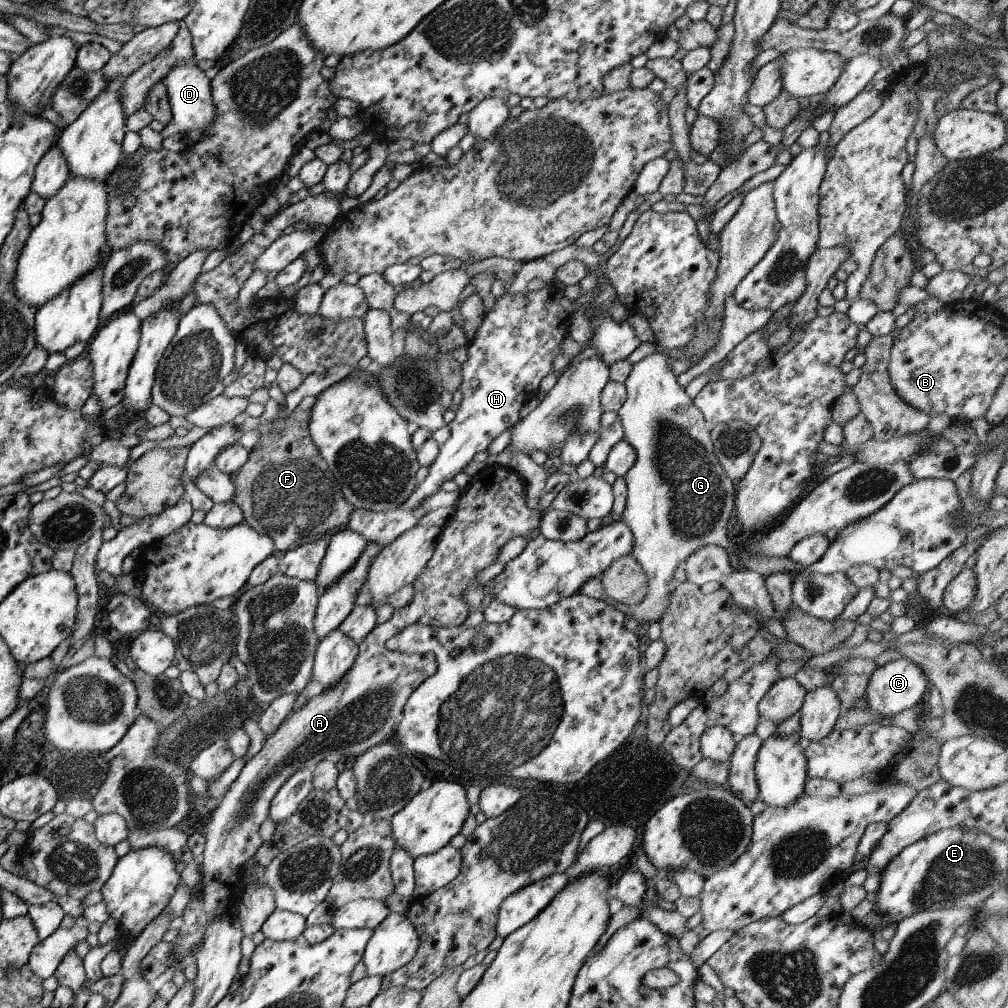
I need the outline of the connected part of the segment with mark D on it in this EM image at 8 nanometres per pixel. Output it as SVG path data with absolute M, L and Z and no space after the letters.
M191 58L182 61L165 76L161 82L165 86L169 105L171 121L159 132L162 140L176 135L178 133L186 134L193 130L197 130L200 134L205 131L215 119L215 110L211 97L210 80L205 78L204 72L199 70L195 65L195 60Z

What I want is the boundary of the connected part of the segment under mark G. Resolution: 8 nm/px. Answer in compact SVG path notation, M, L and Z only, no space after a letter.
M657 340L652 344L659 348L632 365L627 379L623 382L626 389L625 403L616 413L619 416L624 438L622 439L634 451L633 466L624 475L626 496L621 522L631 532L633 538L632 558L639 564L646 577L645 597L635 605L625 606L605 596L603 602L613 606L624 615L635 619L637 623L653 624L658 622L670 606L672 596L667 584L675 570L686 562L698 549L708 545L719 546L722 550L731 547L727 540L727 520L734 511L735 485L724 474L713 453L710 432L705 428L705 420L701 412L684 389L677 384L677 378L671 371L666 350Z

